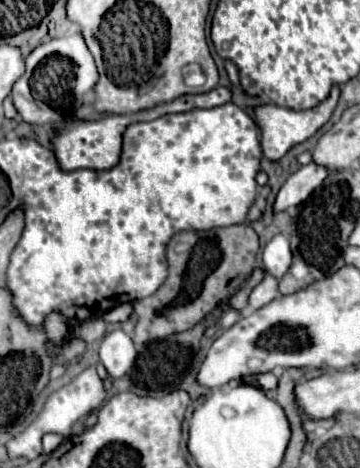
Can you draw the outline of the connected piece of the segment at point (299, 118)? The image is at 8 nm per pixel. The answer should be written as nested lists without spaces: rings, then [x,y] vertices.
[[[334,87],[330,97],[324,103],[320,103],[308,111],[292,111],[292,109],[284,109],[284,107],[276,107],[276,105],[256,107],[256,121],[258,121],[260,131],[262,131],[262,153],[264,153],[264,157],[270,161],[276,161],[290,149],[290,145],[306,141],[310,135],[314,135],[330,119],[332,111],[338,103],[338,95],[340,95],[340,89]]]

